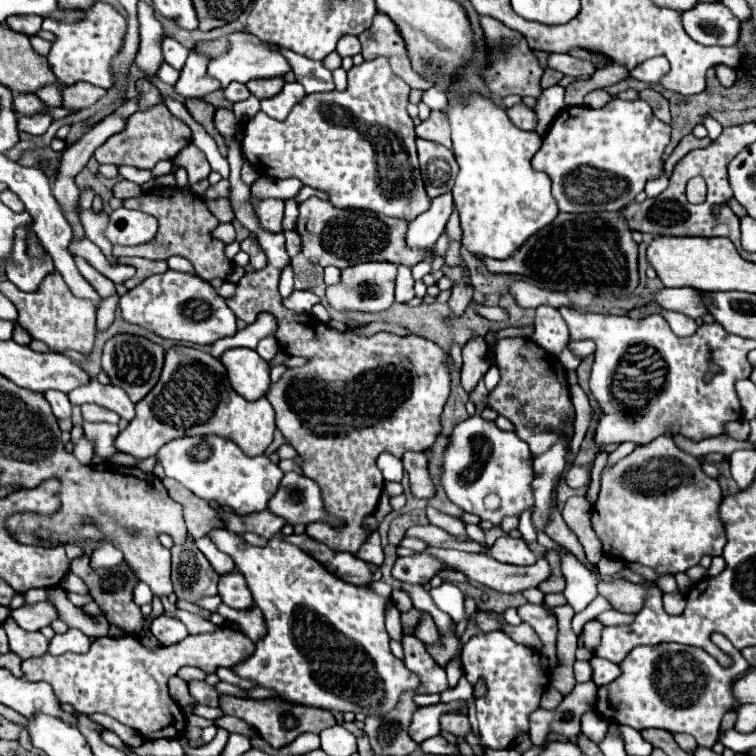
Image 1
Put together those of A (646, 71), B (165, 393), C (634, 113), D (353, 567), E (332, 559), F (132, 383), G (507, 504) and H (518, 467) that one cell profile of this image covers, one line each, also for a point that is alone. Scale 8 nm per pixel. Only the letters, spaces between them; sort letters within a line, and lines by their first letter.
A
B
C
D E
F
G H

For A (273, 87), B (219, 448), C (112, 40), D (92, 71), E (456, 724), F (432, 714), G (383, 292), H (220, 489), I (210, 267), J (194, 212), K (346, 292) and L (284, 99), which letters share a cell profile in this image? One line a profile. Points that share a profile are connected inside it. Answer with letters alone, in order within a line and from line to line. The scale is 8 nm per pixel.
A
B H
C D
E
F
G K
I J
L

